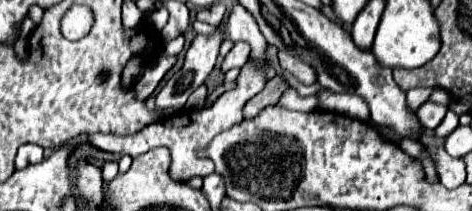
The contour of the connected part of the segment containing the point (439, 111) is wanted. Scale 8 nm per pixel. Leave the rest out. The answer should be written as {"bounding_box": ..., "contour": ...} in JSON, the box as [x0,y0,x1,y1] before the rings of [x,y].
{"bounding_box":[417,101,447,129],"contour":[[[431,101],[423,103],[417,109],[417,117],[419,117],[421,125],[425,125],[429,129],[435,129],[443,121],[445,113],[447,113],[447,107],[445,105],[437,105],[437,103],[431,103]]]}

